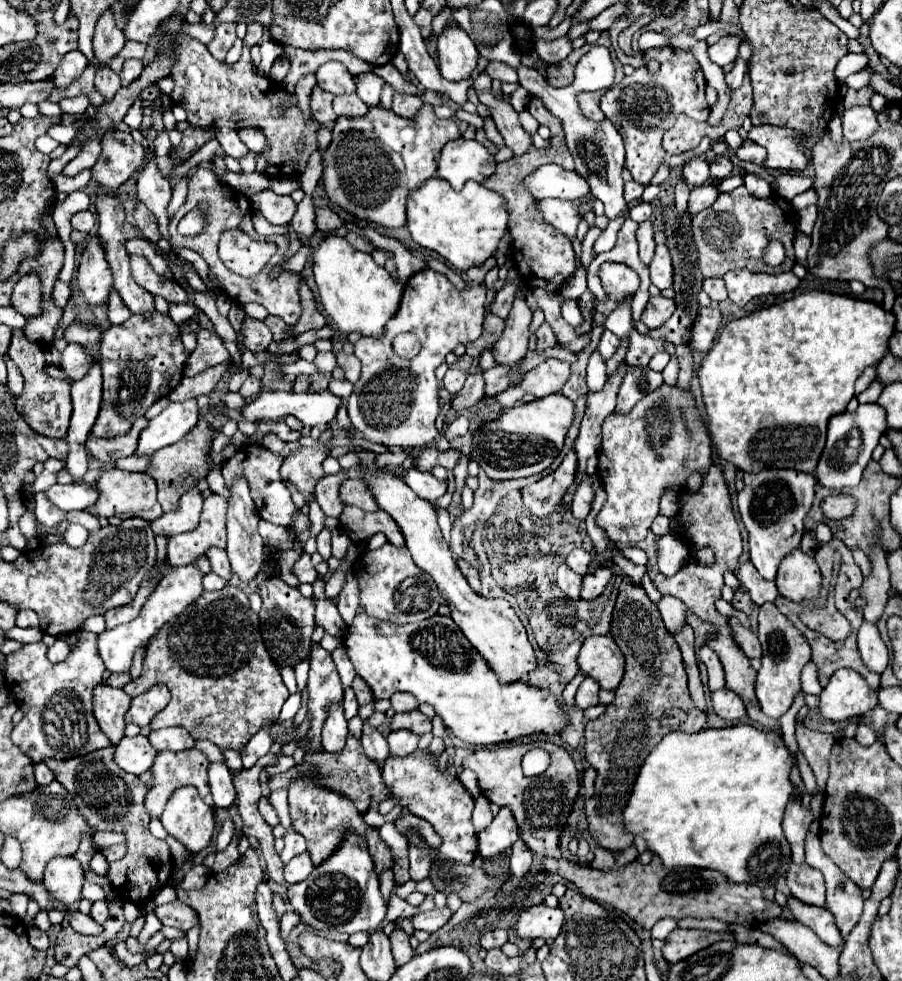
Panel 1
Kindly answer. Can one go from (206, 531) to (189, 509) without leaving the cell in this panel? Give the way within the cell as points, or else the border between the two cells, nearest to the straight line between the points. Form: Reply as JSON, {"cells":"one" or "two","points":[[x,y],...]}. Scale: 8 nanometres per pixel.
{"cells":"two","points":[[169,538],[180,533],[187,533],[188,531],[193,531],[194,529],[196,529],[196,527],[198,527],[200,517],[203,511],[203,499]]}

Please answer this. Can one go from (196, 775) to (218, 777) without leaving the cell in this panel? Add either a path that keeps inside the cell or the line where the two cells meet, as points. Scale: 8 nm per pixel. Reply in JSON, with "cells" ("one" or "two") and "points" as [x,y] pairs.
{"cells":"two","points":[[210,763],[210,768],[208,770],[208,783],[213,797],[213,806]]}

